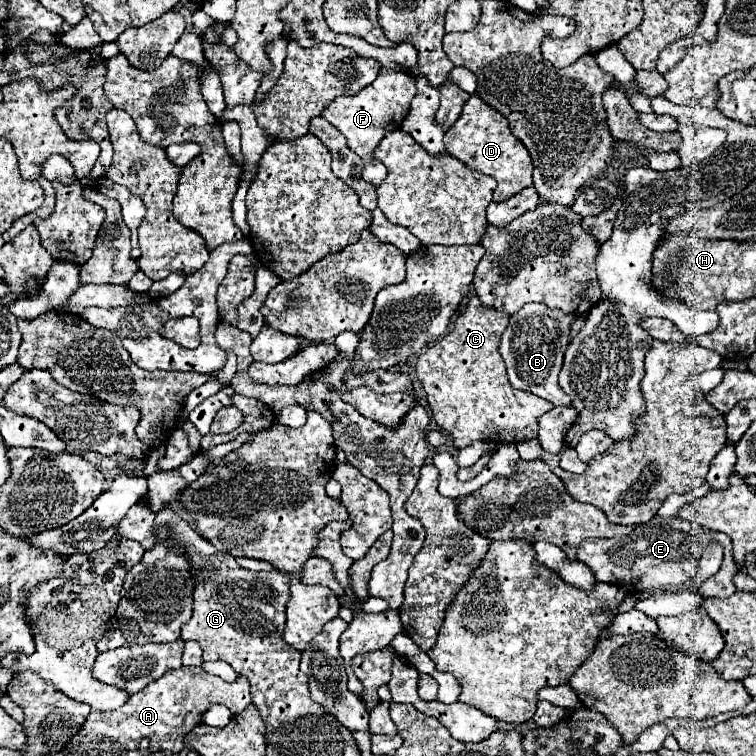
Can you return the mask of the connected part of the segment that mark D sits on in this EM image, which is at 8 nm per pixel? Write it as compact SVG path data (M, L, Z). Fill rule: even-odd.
M471 96L467 104L463 106L463 112L459 120L447 130L445 134L445 146L447 152L461 160L471 170L477 170L481 174L491 174L497 180L495 196L493 200L509 200L523 188L533 184L533 162L529 158L529 152L525 146L511 134L507 120L503 120L503 114L497 114L491 106L487 106L479 96Z

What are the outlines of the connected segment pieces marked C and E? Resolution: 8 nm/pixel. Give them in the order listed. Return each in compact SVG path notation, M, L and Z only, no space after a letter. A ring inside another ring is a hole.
M477 296L467 302L453 328L417 358L417 378L421 380L433 422L453 440L455 448L465 448L475 440L497 444L537 438L537 422L553 406L533 394L515 390L505 374L499 354L501 334L509 316L495 308L485 308Z
M651 518L651 522L635 528L631 534L623 538L589 538L579 544L577 550L577 560L587 564L591 568L593 576L599 582L607 582L613 586L623 588L627 594L639 594L643 590L653 590L661 586L687 586L691 584L699 560L705 554L705 548L717 542L723 546L724 559L715 576L711 576L709 582L701 582L699 586L695 584L695 592L699 592L703 598L727 598L735 592L733 586L733 576L737 574L737 564L733 560L733 550L731 550L731 538L723 532L709 532L697 534L697 526L691 522L683 522L681 518Z

